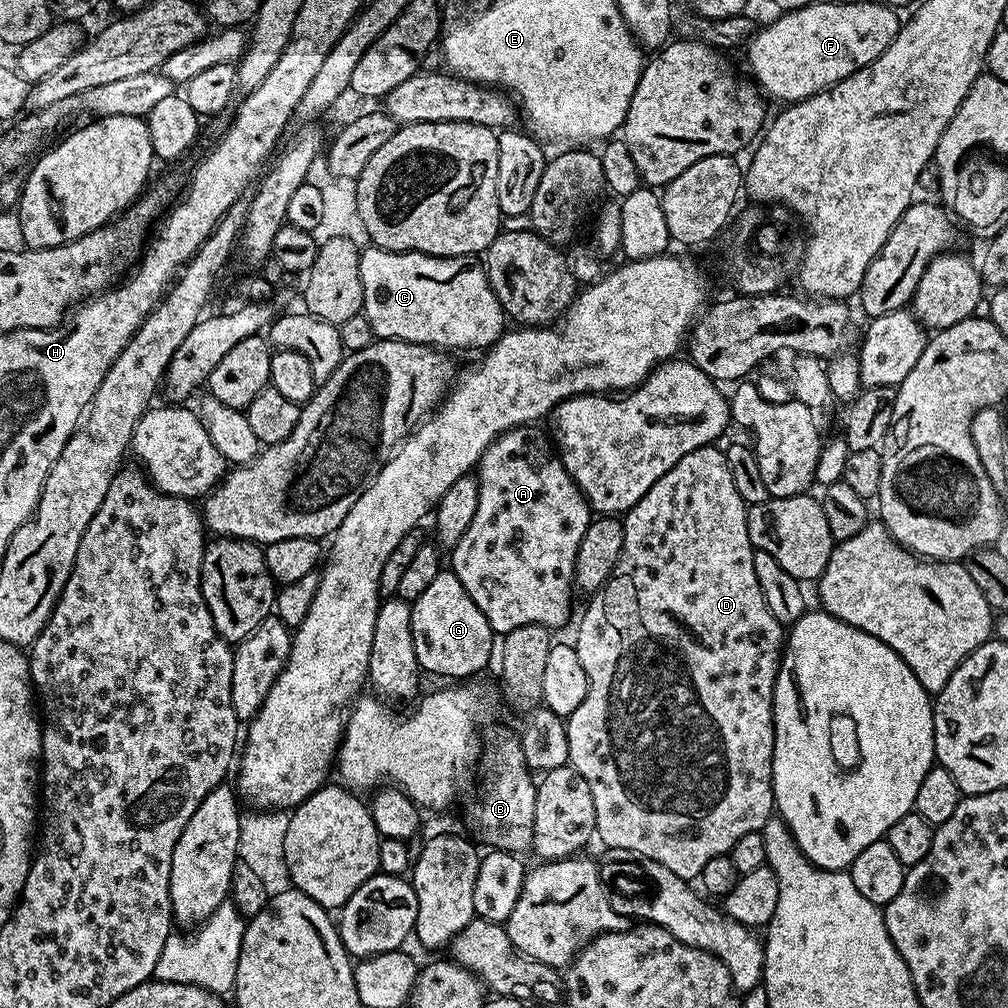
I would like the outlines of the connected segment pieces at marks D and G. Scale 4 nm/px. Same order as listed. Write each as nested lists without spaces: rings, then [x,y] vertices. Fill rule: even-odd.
[[[715,446],[699,448],[690,454],[686,454],[686,458],[674,462],[674,466],[670,466],[670,470],[666,470],[666,474],[662,474],[662,478],[658,478],[658,482],[654,482],[654,486],[650,486],[650,490],[646,490],[646,494],[641,500],[628,509],[623,521],[624,545],[622,546],[620,561],[614,566],[611,578],[597,592],[591,593],[589,600],[592,601],[585,606],[584,613],[580,616],[580,629],[576,632],[576,640],[574,639],[578,659],[582,661],[582,670],[586,670],[588,689],[586,690],[586,698],[582,698],[582,706],[578,706],[578,710],[574,710],[574,714],[567,717],[566,720],[568,764],[574,770],[578,770],[578,774],[582,774],[582,778],[586,778],[586,783],[590,786],[590,795],[594,797],[596,836],[598,840],[604,843],[603,847],[605,849],[634,850],[634,854],[646,854],[646,858],[654,858],[654,862],[662,862],[662,866],[667,866],[673,874],[678,874],[678,878],[692,882],[699,877],[702,866],[706,866],[706,862],[710,862],[710,858],[718,858],[727,854],[734,846],[734,842],[738,842],[738,838],[742,838],[742,834],[761,831],[766,821],[774,814],[776,799],[772,793],[772,751],[774,750],[772,695],[776,685],[776,675],[780,669],[780,657],[786,643],[786,628],[785,625],[778,622],[778,618],[774,618],[774,614],[770,614],[770,610],[766,606],[766,598],[758,586],[758,578],[754,574],[754,549],[748,533],[748,508],[744,499],[738,494],[738,486],[734,486],[734,478],[724,450]]]
[[[441,570],[412,604],[412,633],[414,654],[418,654],[418,662],[425,673],[468,678],[464,676],[482,671],[488,659],[494,656],[490,622],[486,622],[486,614],[478,610],[474,598],[466,594],[466,586],[458,582],[451,570]]]

